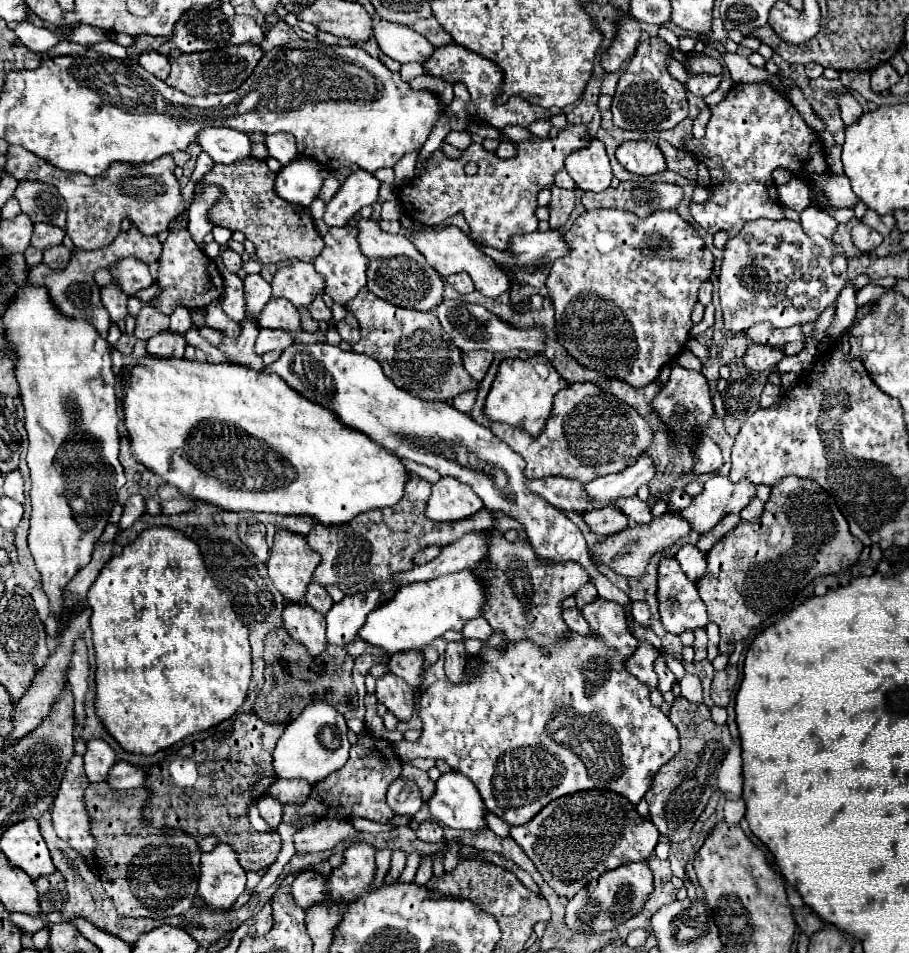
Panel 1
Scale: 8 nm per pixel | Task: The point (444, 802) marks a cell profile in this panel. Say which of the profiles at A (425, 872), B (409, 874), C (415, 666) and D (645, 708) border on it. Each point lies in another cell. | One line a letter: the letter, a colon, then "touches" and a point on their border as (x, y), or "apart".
A: apart
B: apart
C: apart
D: touches (474, 785)

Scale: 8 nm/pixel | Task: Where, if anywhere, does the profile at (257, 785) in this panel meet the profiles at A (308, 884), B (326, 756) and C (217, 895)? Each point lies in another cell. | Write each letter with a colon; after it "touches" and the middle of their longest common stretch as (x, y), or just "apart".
A: apart
B: touches (273, 751)
C: touches (236, 853)

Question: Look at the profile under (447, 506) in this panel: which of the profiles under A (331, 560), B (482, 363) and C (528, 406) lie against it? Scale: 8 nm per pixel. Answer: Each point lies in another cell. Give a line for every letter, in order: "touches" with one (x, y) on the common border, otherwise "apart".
A: touches (444, 521)
B: apart
C: apart

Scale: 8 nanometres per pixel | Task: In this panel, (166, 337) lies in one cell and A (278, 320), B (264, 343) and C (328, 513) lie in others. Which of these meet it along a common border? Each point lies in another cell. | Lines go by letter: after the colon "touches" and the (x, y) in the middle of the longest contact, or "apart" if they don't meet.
A: apart
B: apart
C: touches (164, 356)

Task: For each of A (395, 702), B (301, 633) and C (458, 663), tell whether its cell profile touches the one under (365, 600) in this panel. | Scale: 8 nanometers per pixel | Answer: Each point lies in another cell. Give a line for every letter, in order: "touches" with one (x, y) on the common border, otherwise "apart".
A: apart
B: touches (325, 629)
C: apart

